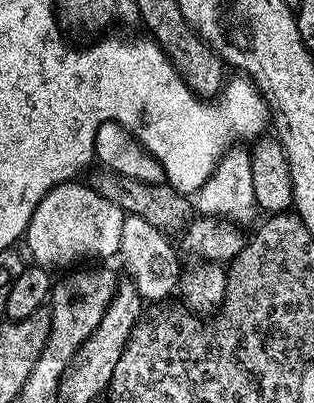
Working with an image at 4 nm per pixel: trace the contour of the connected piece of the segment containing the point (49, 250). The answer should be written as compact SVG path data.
M89 183L61 184L48 190L40 206L36 206L24 233L24 245L34 259L31 261L47 270L66 270L83 262L106 262L109 256L118 256L123 215Z

